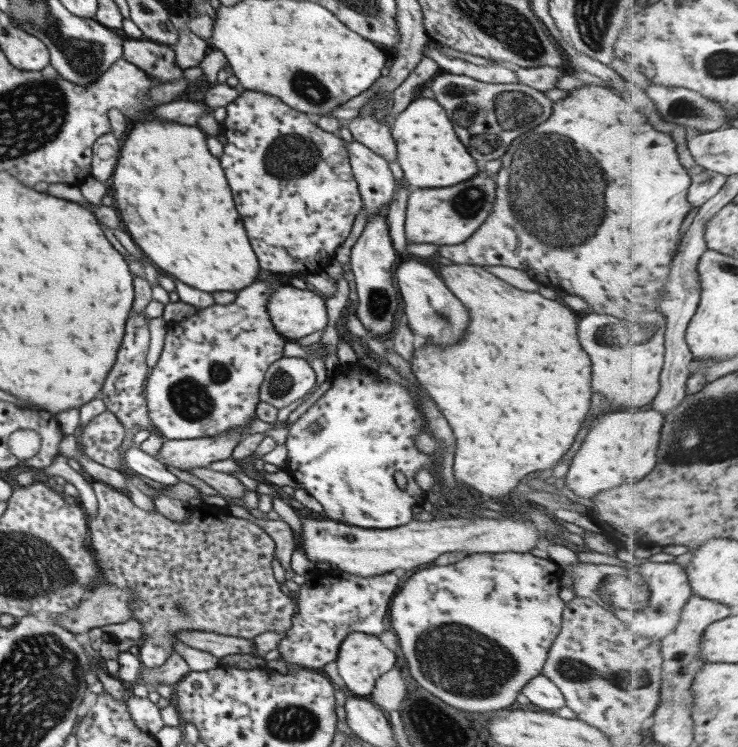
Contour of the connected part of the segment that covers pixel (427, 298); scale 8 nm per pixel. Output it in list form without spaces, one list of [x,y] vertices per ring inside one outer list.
[[[406,259],[395,268],[394,273],[400,300],[403,301],[403,314],[405,314],[407,326],[410,326],[409,330],[424,338],[425,345],[431,344],[427,340],[435,340],[435,344],[441,344],[441,346],[457,342],[463,330],[467,328],[467,320],[469,320],[467,310],[441,284],[441,280],[433,274],[433,270],[415,260]]]

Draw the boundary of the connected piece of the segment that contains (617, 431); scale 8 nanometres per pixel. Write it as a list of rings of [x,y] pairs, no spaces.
[[[651,407],[599,414],[570,459],[564,485],[575,496],[591,498],[595,492],[613,488],[625,480],[643,480],[657,466],[655,452],[659,450],[665,416]]]

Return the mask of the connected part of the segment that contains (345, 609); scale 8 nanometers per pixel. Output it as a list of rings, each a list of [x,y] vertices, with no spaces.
[[[313,571],[307,573],[303,584],[293,595],[296,612],[291,617],[290,627],[286,630],[285,635],[276,646],[279,657],[284,662],[298,664],[303,669],[321,669],[327,662],[335,660],[339,645],[343,638],[352,632],[362,632],[365,634],[375,635],[376,637],[383,629],[388,627],[387,615],[389,600],[399,589],[399,579],[403,574],[399,572],[386,572],[376,574],[375,576],[355,576],[354,574],[340,571],[337,576],[317,576]]]

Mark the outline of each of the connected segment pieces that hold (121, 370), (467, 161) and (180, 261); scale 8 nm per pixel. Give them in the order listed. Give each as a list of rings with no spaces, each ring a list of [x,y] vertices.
[[[143,311],[133,314],[125,322],[125,336],[119,344],[115,366],[107,372],[107,378],[103,379],[102,387],[99,393],[100,400],[103,402],[105,409],[124,426],[125,430],[139,426],[138,430],[146,430],[153,433],[156,429],[152,425],[151,419],[147,413],[147,402],[145,402],[143,388],[147,379],[149,369],[145,364],[145,356],[148,348],[148,324],[147,318]]]
[[[418,97],[397,114],[391,136],[397,146],[397,162],[403,172],[402,182],[418,189],[443,188],[475,176],[477,166],[463,144],[455,138],[451,122],[435,99]]]
[[[147,110],[130,123],[121,139],[120,153],[109,181],[110,194],[117,203],[121,222],[125,224],[132,241],[158,272],[201,292],[227,290],[229,294],[235,294],[255,280],[259,266],[247,242],[243,224],[239,222],[239,214],[235,212],[219,160],[207,152],[205,134],[201,130],[146,117],[145,113]]]

